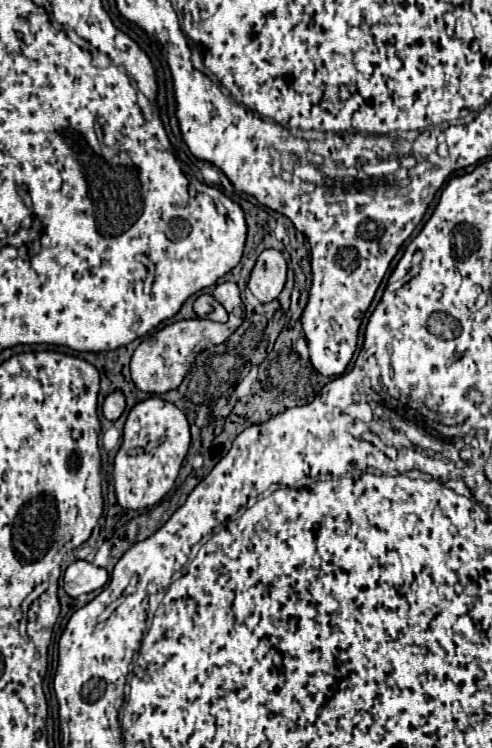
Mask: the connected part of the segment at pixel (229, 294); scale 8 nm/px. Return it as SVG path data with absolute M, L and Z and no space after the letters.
M221 282L215 286L213 296L217 302L221 302L221 306L229 312L229 320L225 324L215 324L211 320L203 320L203 318L193 318L193 320L181 320L181 322L173 322L161 330L157 330L153 336L145 338L133 358L131 358L131 378L135 382L135 386L143 392L155 392L155 394L163 394L167 390L173 390L181 384L181 380L185 378L189 366L193 364L195 356L205 350L205 348L213 348L221 342L225 342L235 330L237 326L241 326L243 318L245 318L245 308L241 302L241 292L239 286L235 282Z

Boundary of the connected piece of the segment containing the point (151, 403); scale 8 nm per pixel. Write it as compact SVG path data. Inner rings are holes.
M151 396L147 400L137 402L129 410L123 428L123 444L113 464L117 502L127 510L141 510L161 502L161 498L175 484L183 458L189 450L189 442L189 424L177 406L159 396Z

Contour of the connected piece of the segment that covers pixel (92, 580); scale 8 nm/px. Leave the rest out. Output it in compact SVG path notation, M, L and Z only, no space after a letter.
M75 560L73 564L67 566L65 578L63 578L63 588L69 596L77 598L81 594L93 592L107 582L107 570L87 562L87 560Z

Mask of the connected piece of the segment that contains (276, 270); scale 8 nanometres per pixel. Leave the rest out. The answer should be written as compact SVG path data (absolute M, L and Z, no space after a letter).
M263 250L249 278L249 290L259 302L275 300L287 278L287 262L279 250Z

